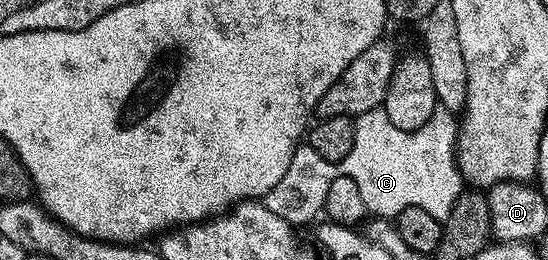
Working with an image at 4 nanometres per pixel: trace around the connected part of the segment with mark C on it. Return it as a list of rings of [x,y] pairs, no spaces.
[[[379,106],[360,113],[354,120],[352,150],[348,150],[348,154],[343,159],[346,164],[341,160],[338,163],[342,168],[346,168],[346,173],[350,172],[347,177],[352,178],[352,182],[356,182],[360,195],[364,197],[367,213],[378,218],[397,218],[400,210],[408,206],[420,206],[420,210],[432,214],[432,218],[444,221],[448,218],[448,214],[452,214],[452,206],[464,190],[462,171],[458,168],[456,155],[459,127],[460,124],[455,115],[439,106],[435,108],[432,118],[424,122],[424,126],[411,132],[400,130],[392,126],[385,107]]]

